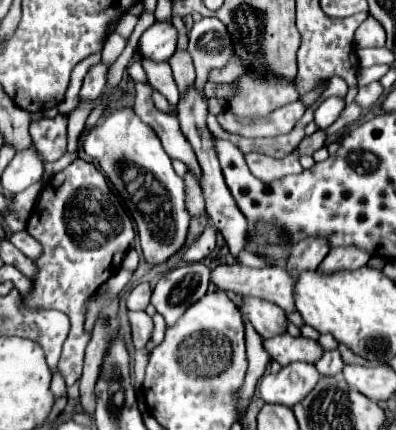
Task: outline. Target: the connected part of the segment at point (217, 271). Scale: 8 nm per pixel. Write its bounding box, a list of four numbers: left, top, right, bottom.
[211,264,295,314]

